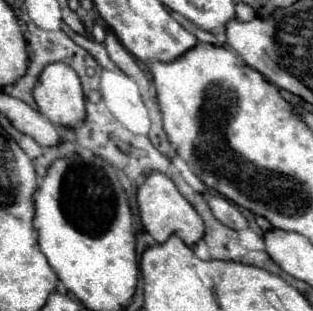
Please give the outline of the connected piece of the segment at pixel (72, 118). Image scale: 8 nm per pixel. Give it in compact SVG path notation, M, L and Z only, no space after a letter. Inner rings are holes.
M52 63L42 71L34 99L40 113L62 129L72 129L86 117L80 79L66 63Z

